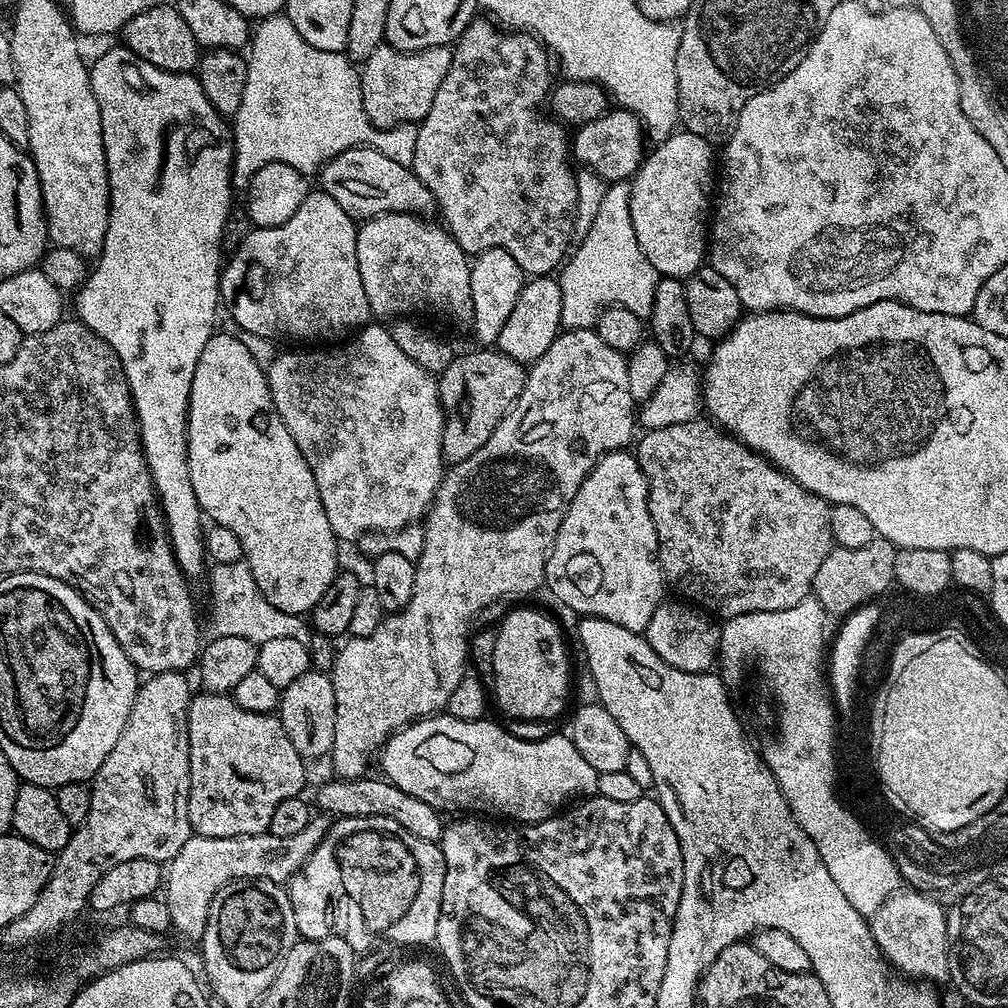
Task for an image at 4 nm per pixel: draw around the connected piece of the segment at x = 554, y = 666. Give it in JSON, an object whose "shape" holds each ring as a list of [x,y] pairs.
{"shape":[[[536,608],[514,609],[501,622],[491,646],[494,678],[490,688],[495,703],[500,703],[506,715],[520,720],[552,720],[564,707],[569,707],[568,652],[559,626],[546,613]]]}

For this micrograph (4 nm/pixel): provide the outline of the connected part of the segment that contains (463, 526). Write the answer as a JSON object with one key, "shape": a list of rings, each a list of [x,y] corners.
{"shape":[[[570,328],[561,331],[550,342],[546,354],[534,361],[527,369],[524,389],[522,394],[513,404],[500,424],[490,434],[486,443],[470,453],[464,460],[455,461],[445,471],[440,485],[436,487],[436,495],[426,514],[424,524],[424,545],[420,548],[420,560],[415,561],[415,578],[413,582],[413,593],[410,600],[400,611],[393,611],[385,615],[384,619],[376,625],[372,631],[364,636],[352,636],[345,639],[336,661],[330,667],[332,685],[334,686],[334,698],[336,699],[336,721],[334,722],[334,742],[330,753],[332,768],[337,777],[341,780],[359,780],[365,775],[368,763],[373,763],[374,757],[383,749],[389,736],[394,730],[405,728],[408,724],[414,724],[417,720],[443,713],[448,706],[450,694],[454,694],[454,686],[463,680],[466,675],[464,663],[467,665],[470,660],[470,643],[468,644],[468,623],[472,620],[475,612],[480,612],[492,599],[504,596],[507,592],[532,592],[536,587],[545,583],[544,564],[548,561],[548,554],[553,540],[556,539],[556,532],[560,528],[560,522],[564,518],[568,503],[574,498],[579,490],[580,483],[587,478],[594,465],[598,463],[601,456],[607,452],[619,452],[627,449],[633,443],[632,427],[637,427],[638,420],[634,415],[634,401],[630,394],[630,382],[626,378],[628,362],[625,353],[614,350],[614,346],[606,346],[602,338],[592,328]]]}

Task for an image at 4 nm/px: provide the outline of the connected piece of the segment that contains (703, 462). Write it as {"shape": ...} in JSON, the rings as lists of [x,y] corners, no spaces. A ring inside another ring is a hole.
{"shape":[[[697,418],[681,424],[647,429],[643,433],[645,436],[641,440],[639,437],[634,444],[636,461],[648,483],[648,509],[656,531],[656,547],[663,579],[667,583],[669,580],[673,590],[681,592],[685,596],[681,596],[685,601],[699,606],[705,613],[711,614],[713,617],[720,616],[719,618],[741,616],[751,612],[786,610],[798,602],[809,599],[814,574],[818,574],[818,566],[822,566],[826,554],[830,554],[834,547],[832,531],[830,530],[829,501],[823,500],[820,496],[815,496],[807,488],[803,488],[792,476],[781,472],[771,460],[752,448],[747,448],[741,440],[737,440],[735,436],[725,432],[715,423],[703,419]]]}

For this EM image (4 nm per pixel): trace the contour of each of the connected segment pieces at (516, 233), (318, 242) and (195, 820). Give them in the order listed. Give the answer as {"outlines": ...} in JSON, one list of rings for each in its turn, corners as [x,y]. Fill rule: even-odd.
{"outlines":[[[[473,19],[472,23],[468,24],[464,30],[468,33],[468,80],[460,80],[460,84],[448,84],[448,80],[445,77],[442,78],[442,82],[430,102],[430,110],[424,115],[423,120],[419,121],[416,128],[416,141],[410,149],[410,167],[412,173],[432,191],[435,207],[438,212],[440,208],[441,214],[444,215],[445,221],[443,220],[443,223],[446,225],[448,233],[456,239],[458,246],[464,253],[475,254],[485,252],[491,248],[501,248],[510,254],[510,258],[514,258],[514,262],[519,266],[521,273],[532,278],[547,276],[555,273],[561,267],[562,261],[573,243],[572,232],[575,226],[576,203],[578,202],[576,177],[573,165],[570,163],[569,137],[567,135],[564,137],[563,130],[565,131],[565,129],[555,119],[549,118],[543,112],[544,117],[536,109],[540,103],[543,105],[549,99],[550,89],[554,84],[552,72],[548,69],[550,53],[535,36],[523,30],[511,32],[497,26],[491,19],[480,19]]],[[[322,190],[309,191],[302,206],[298,206],[296,213],[282,226],[253,227],[252,233],[237,246],[236,253],[229,260],[227,257],[222,268],[225,277],[234,278],[230,282],[221,283],[220,298],[223,307],[228,307],[233,322],[241,328],[239,331],[249,332],[252,336],[265,336],[268,340],[281,336],[284,340],[336,342],[369,323],[366,290],[358,274],[357,227],[357,221],[346,210],[342,210],[342,206],[338,206],[330,194]]],[[[201,691],[193,695],[188,707],[188,753],[190,754],[190,786],[188,787],[188,821],[193,833],[206,838],[257,836],[268,832],[274,806],[291,796],[299,796],[304,788],[306,761],[294,750],[290,738],[275,715],[251,712],[238,706],[231,695]]]]}

